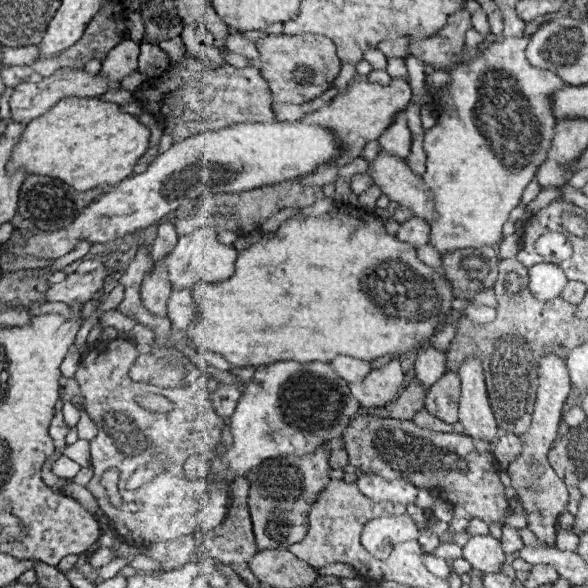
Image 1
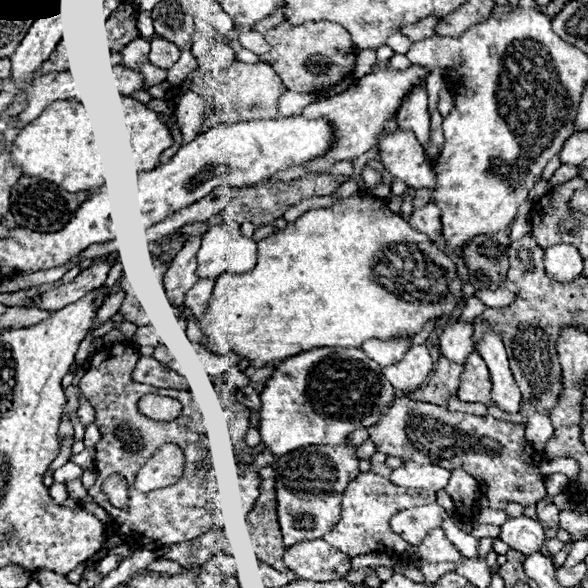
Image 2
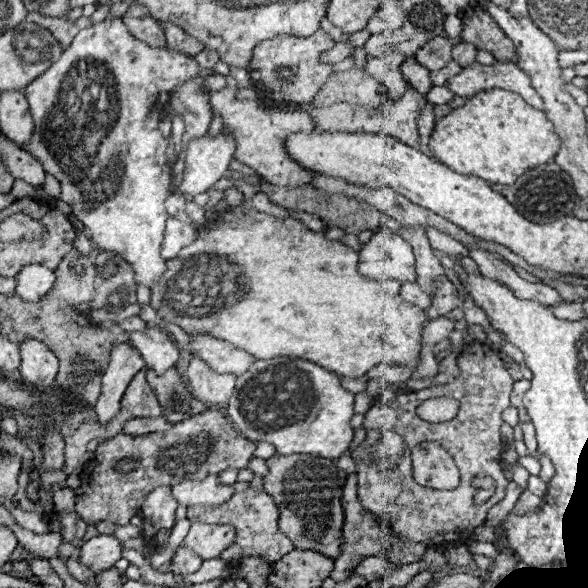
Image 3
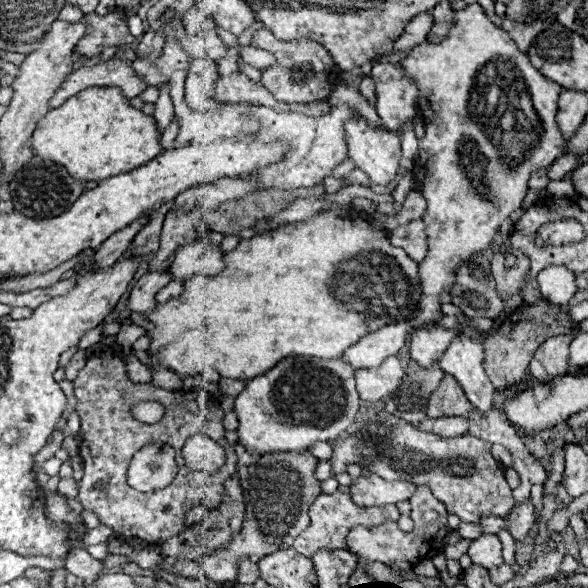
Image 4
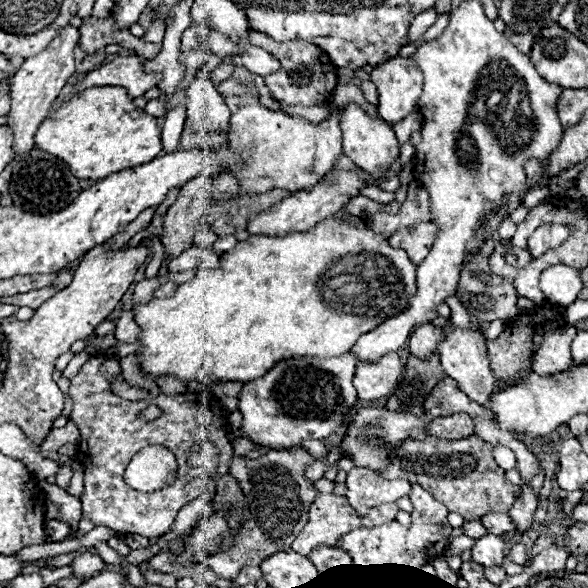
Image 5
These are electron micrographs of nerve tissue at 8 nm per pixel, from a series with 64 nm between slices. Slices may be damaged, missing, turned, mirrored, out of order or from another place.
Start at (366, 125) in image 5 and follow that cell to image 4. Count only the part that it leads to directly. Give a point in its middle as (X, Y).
(374, 150)

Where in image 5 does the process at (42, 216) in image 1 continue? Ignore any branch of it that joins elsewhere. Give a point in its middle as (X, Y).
(41, 183)

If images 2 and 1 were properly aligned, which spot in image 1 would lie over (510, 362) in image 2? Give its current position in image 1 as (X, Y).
(485, 380)

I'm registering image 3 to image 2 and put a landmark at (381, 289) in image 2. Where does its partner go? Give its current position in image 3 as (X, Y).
(228, 302)

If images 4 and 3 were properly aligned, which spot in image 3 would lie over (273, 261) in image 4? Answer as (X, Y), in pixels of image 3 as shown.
(314, 261)

